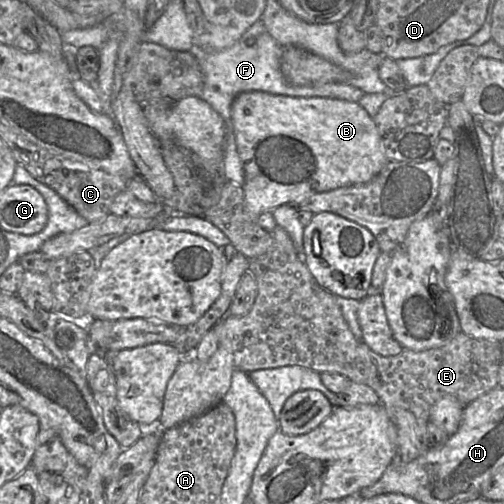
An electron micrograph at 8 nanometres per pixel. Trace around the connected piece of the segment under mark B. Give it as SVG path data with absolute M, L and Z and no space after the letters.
M246 91L235 97L231 121L236 147L245 173L245 209L253 220L282 205L297 205L316 193L364 184L382 170L388 159L374 119L358 103L327 97L293 97Z

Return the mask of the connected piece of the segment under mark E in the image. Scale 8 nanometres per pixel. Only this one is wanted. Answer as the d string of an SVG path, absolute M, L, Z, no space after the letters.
M273 241L272 247L266 253L250 259L249 272L257 283L257 296L251 310L240 317L228 314L211 329L217 337L218 347L223 347L232 355L234 370L249 373L297 365L319 374L337 373L349 381L370 387L378 396L395 428L394 456L390 464L394 467L404 467L431 448L427 437L427 424L430 410L437 401L444 397L453 397L459 403L467 405L498 386L502 342L474 338L461 331L439 348L419 352L403 350L395 356L380 356L362 340L355 339L333 295L318 285L300 255L299 258L290 260L287 253L281 247L276 247Z

